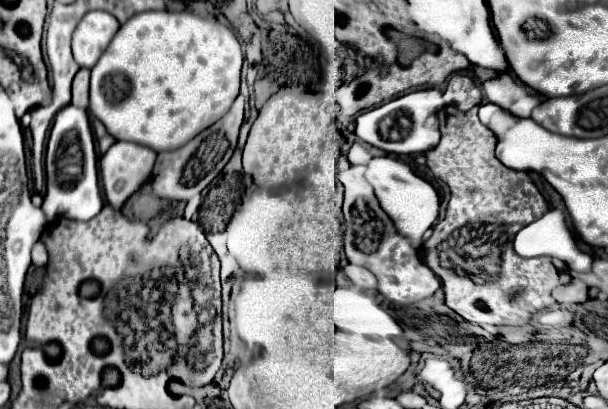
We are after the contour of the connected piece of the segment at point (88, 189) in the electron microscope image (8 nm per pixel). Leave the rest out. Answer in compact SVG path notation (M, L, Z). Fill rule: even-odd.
M72 104L64 106L54 118L46 150L46 196L42 202L42 210L50 222L56 218L90 220L102 210L96 150L88 112Z

